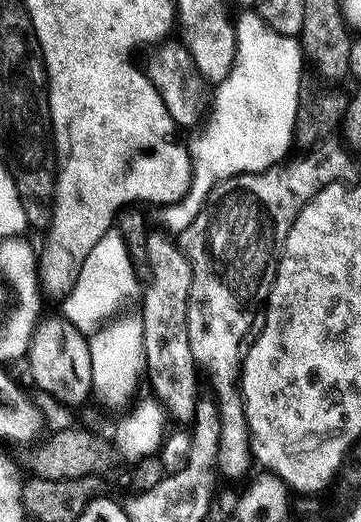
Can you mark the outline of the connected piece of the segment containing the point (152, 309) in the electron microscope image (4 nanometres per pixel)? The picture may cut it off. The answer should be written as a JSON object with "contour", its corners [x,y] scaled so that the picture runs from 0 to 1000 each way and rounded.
{"contour":[[[429,443],[410,448],[407,496],[418,511],[418,536],[399,548],[396,565],[396,607],[391,621],[399,642],[399,672],[407,684],[402,722],[418,728],[418,745],[427,766],[452,778],[465,801],[499,816],[518,818],[540,805],[546,776],[557,766],[551,755],[551,730],[557,738],[557,716],[543,705],[532,669],[524,667],[524,626],[518,625],[518,598],[524,596],[524,565],[532,554],[532,513],[524,511],[518,490],[504,475],[471,452]]]}

